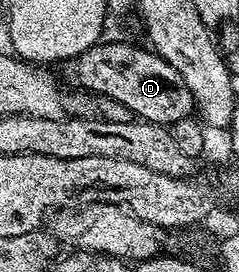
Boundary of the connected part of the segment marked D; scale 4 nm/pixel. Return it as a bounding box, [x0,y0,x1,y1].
[61,41,196,125]

